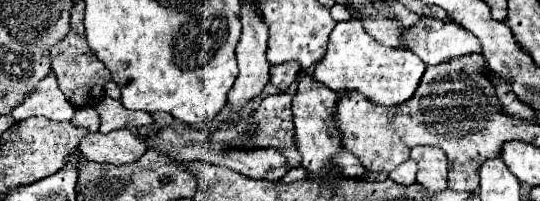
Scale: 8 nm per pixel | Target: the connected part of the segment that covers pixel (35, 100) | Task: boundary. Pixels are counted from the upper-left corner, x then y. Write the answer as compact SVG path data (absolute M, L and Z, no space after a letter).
M54 73L38 83L38 89L32 91L22 103L22 119L32 115L42 115L54 121L70 121L74 115L74 107L58 89L58 81Z

